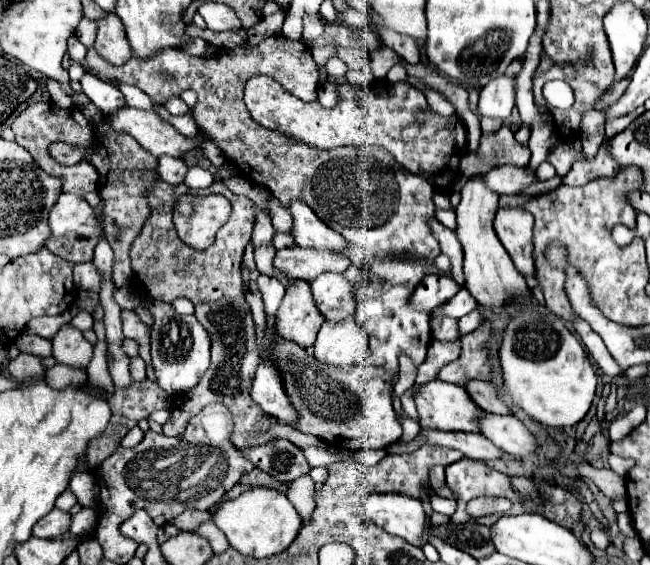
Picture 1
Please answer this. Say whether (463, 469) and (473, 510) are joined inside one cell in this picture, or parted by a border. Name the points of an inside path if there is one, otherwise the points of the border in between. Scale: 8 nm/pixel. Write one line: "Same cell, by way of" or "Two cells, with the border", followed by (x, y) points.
Two cells, with the border (477, 518), (468, 514), (467, 505), (470, 503), (470, 500), (479, 497), (504, 497), (511, 500), (513, 506), (511, 507), (510, 514)

